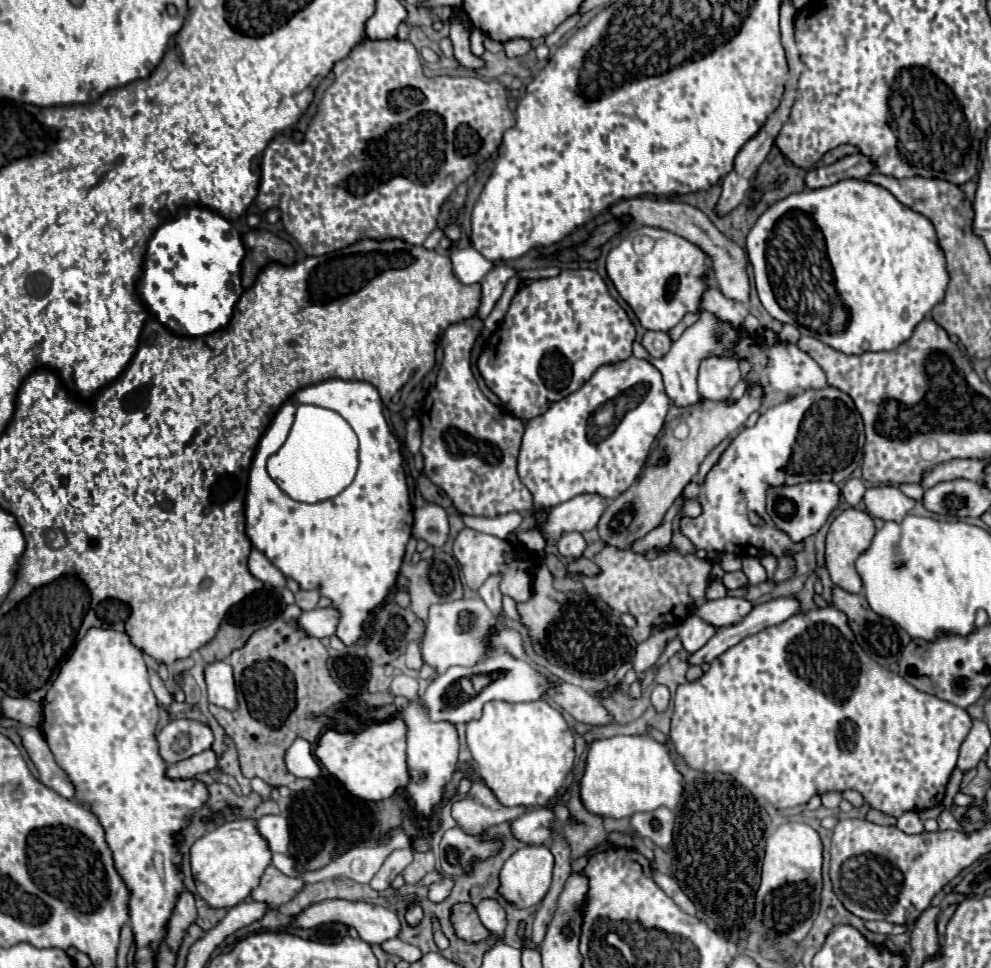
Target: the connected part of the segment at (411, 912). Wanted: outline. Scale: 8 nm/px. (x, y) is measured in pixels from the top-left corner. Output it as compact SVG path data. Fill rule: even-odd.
M411 904L411 906L407 908L407 914L405 914L407 924L409 924L409 926L419 926L421 918L423 918L423 910L421 910L417 904Z

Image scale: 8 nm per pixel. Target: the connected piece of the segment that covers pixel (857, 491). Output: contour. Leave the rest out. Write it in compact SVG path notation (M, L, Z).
M849 478L849 480L845 482L845 486L841 488L841 494L843 494L843 498L847 500L849 506L857 506L857 504L863 500L863 494L865 494L865 484L863 484L863 480Z

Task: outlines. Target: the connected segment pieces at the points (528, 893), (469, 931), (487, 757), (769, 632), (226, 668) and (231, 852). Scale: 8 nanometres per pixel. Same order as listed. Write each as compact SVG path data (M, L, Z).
M547 846L517 850L501 870L501 894L517 908L537 906L551 886L555 858Z
M459 902L451 908L451 924L457 938L469 944L483 942L491 936L491 932L481 924L477 916L477 908L471 902Z
M543 700L525 704L487 702L483 706L483 716L479 720L467 722L467 744L479 776L495 792L497 800L503 806L545 806L565 786L567 774L571 772L575 760L575 742L571 728L567 726L561 712Z
M827 606L827 608L809 610L805 614L803 612L793 614L791 618L787 618L787 622L781 622L779 626L769 626L767 630L761 630L759 634L753 634L751 638L743 638L743 642L731 646L731 650L725 650L719 658L715 658L715 662L711 662L709 670L699 680L681 684L675 694L675 708L673 708L669 738L677 754L685 760L689 768L701 770L701 772L729 774L741 786L745 786L753 796L765 798L775 808L793 808L799 804L807 804L813 796L821 796L831 790L837 790L837 792L857 790L863 796L867 806L899 818L905 812L927 810L927 808L941 804L945 796L945 786L957 764L959 746L969 734L969 730L971 730L971 718L963 708L951 702L939 700L931 694L919 692L899 674L889 672L887 668L879 666L875 660L871 660L863 652L863 648L855 642L855 636L847 624L847 616L841 610Z
M227 662L207 664L205 680L207 680L207 694L209 694L211 704L227 708L227 710L235 710L239 706L233 670Z
M237 818L231 822L223 822L217 828L209 830L201 836L191 848L191 870L195 876L199 896L211 908L231 908L243 902L271 864L271 850L259 830L255 830L255 822L251 818Z

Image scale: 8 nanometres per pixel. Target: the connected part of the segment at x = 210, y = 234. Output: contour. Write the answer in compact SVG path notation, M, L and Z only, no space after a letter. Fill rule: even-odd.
M183 208L175 220L159 226L149 240L145 268L137 292L149 312L171 332L181 336L205 336L209 332L225 328L231 320L233 306L243 292L239 280L239 266L243 256L245 248L237 230L223 216L207 208Z

